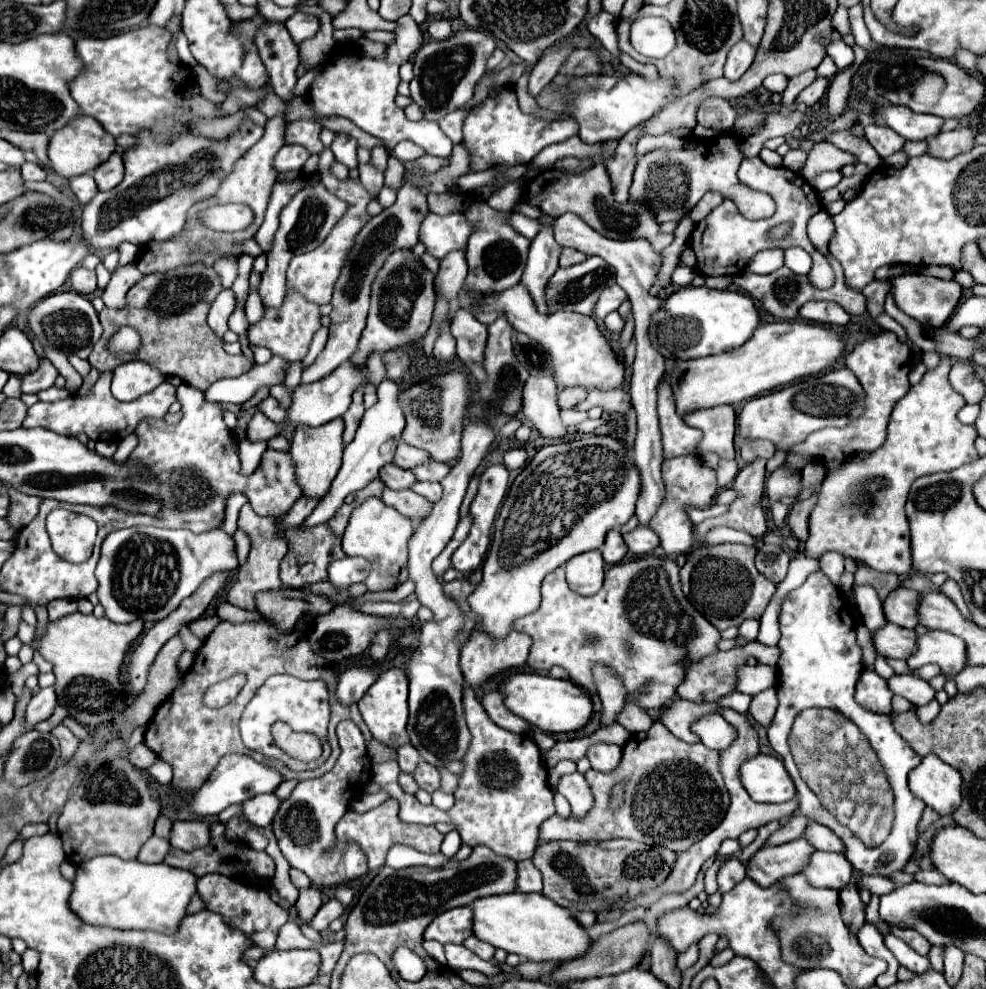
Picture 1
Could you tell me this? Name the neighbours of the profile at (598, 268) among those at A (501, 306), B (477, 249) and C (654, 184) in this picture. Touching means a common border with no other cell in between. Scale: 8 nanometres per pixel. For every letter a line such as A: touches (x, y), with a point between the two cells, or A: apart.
A: touches (572, 311)
B: apart
C: apart

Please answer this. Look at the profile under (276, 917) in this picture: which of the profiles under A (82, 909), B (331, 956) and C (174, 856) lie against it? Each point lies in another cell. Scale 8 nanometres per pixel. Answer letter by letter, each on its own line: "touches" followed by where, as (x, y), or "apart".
A: touches (196, 885)
B: apart
C: touches (230, 876)

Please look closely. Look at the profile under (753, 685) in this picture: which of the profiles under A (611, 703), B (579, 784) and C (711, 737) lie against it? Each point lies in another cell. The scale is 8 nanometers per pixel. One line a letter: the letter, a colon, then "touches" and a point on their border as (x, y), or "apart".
A: apart
B: apart
C: apart

